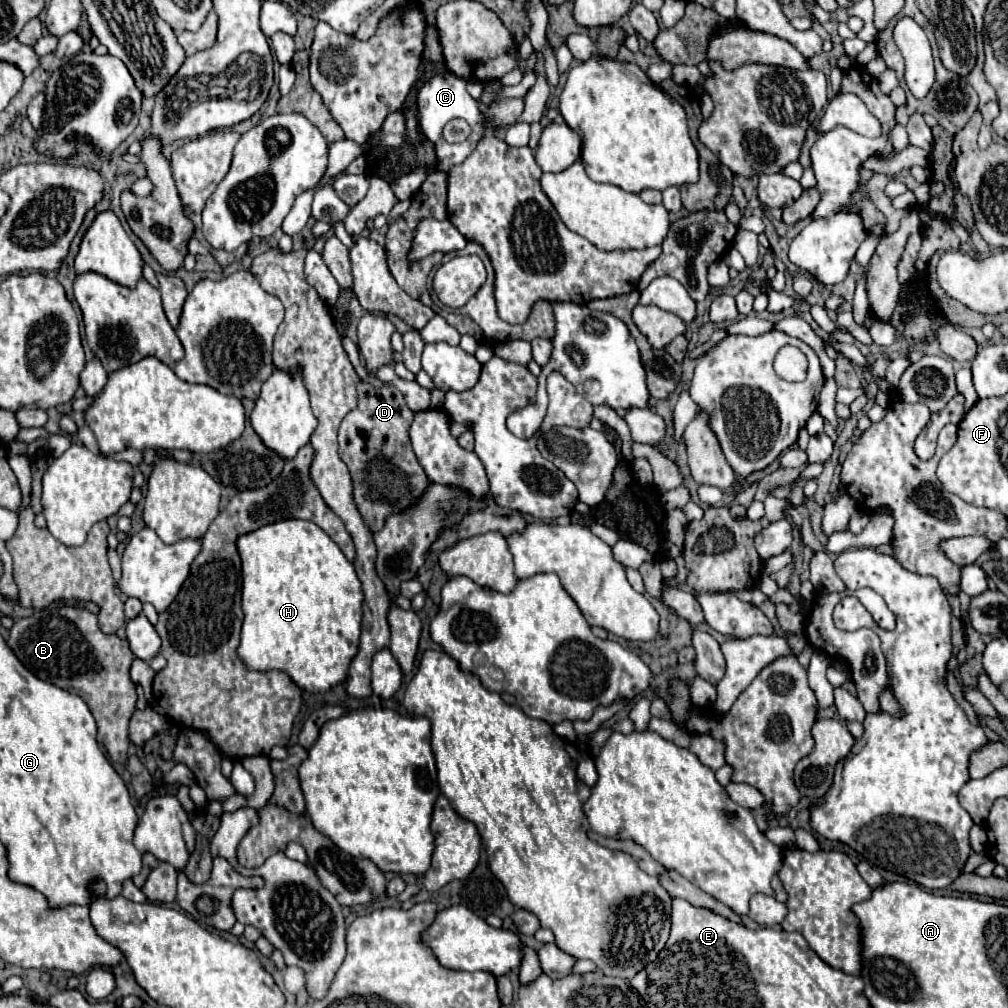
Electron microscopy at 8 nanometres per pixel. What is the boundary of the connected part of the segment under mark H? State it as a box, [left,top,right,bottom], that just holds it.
[236,519,364,691]

